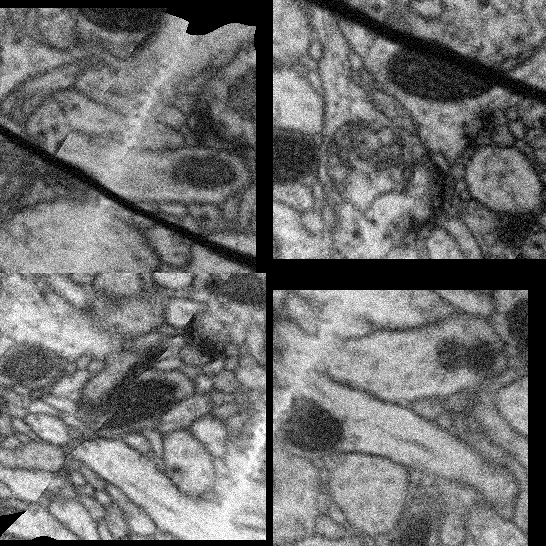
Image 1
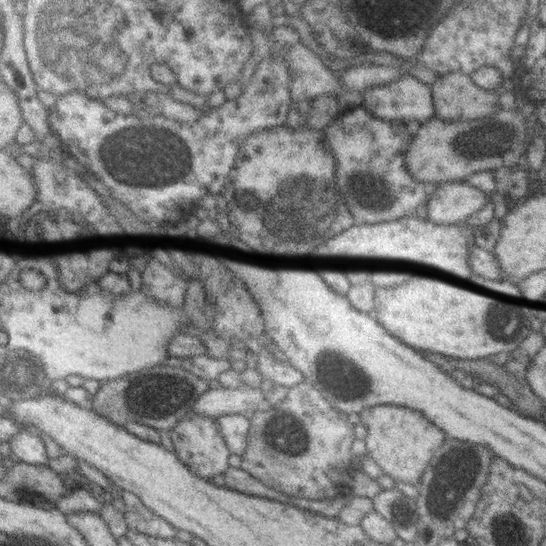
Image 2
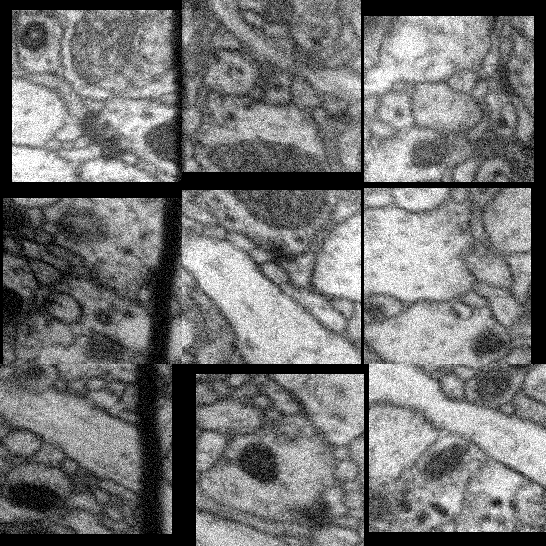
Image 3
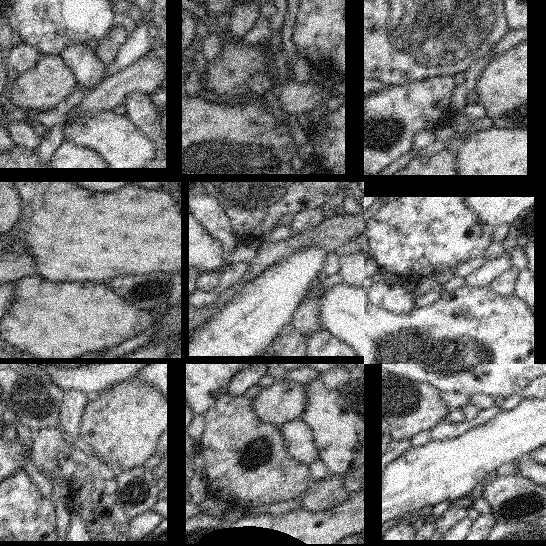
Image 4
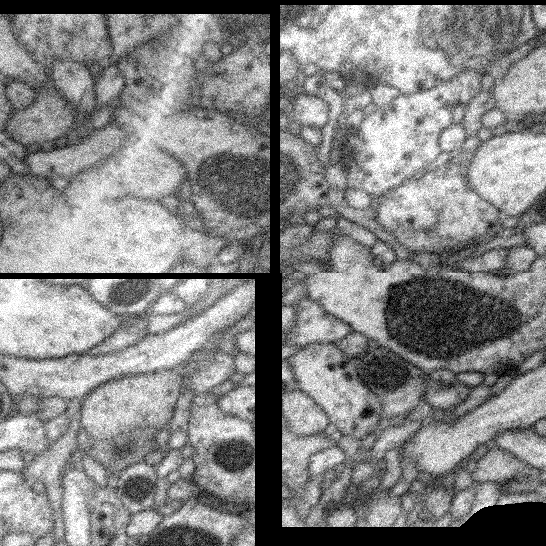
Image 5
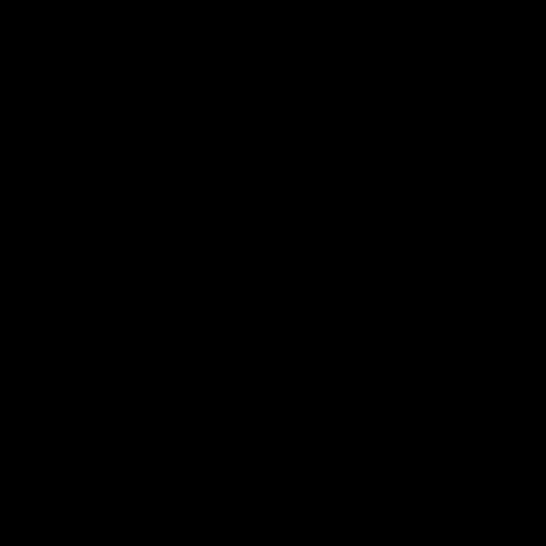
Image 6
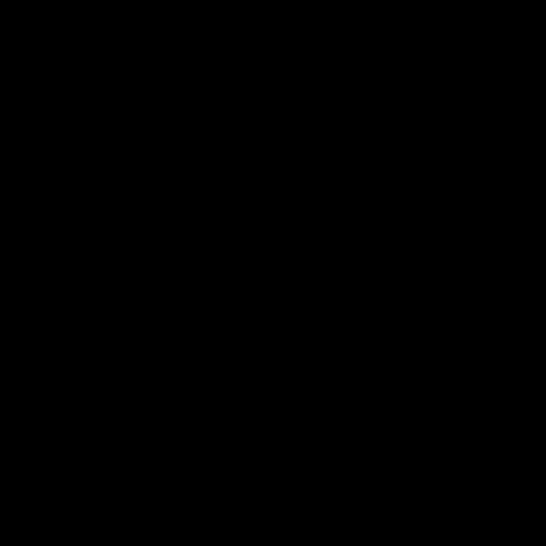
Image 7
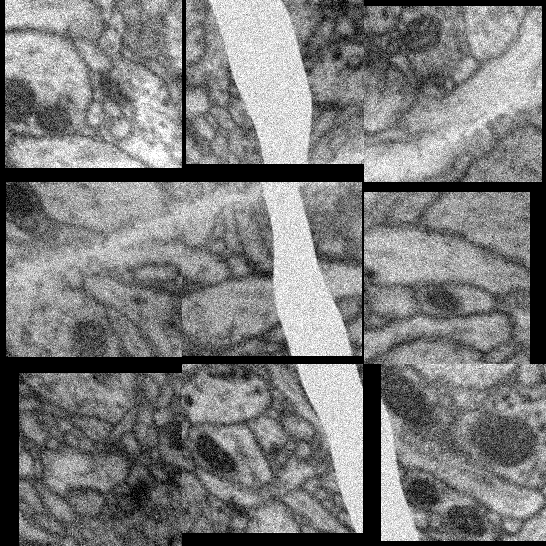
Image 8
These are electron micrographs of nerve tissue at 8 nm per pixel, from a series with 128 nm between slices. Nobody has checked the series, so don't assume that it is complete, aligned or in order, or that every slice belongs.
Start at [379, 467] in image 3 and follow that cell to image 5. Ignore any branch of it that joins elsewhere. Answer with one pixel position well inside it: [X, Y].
[140, 401]

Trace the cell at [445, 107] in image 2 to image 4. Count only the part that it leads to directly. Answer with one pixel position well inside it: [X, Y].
[43, 87]

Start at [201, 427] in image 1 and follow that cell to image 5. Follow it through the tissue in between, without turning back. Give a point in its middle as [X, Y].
[303, 417]

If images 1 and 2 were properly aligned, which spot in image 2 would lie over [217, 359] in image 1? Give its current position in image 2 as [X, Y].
[228, 363]

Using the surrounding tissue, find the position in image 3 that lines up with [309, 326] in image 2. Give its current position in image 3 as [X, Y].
[294, 358]

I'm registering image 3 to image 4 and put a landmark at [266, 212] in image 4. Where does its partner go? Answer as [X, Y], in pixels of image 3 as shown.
[265, 228]

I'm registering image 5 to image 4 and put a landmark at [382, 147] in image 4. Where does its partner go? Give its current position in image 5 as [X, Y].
[413, 150]

